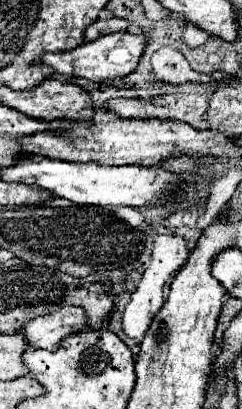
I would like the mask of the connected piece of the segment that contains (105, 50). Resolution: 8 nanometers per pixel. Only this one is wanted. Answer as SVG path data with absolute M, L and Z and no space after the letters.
M116 32L110 36L102 36L94 42L84 42L72 50L66 50L66 52L42 54L40 64L52 68L54 74L60 74L66 78L86 78L92 82L106 82L106 80L120 78L120 76L134 72L138 58L144 52L144 46L146 46L146 36L142 36L142 34L136 36L130 32Z

